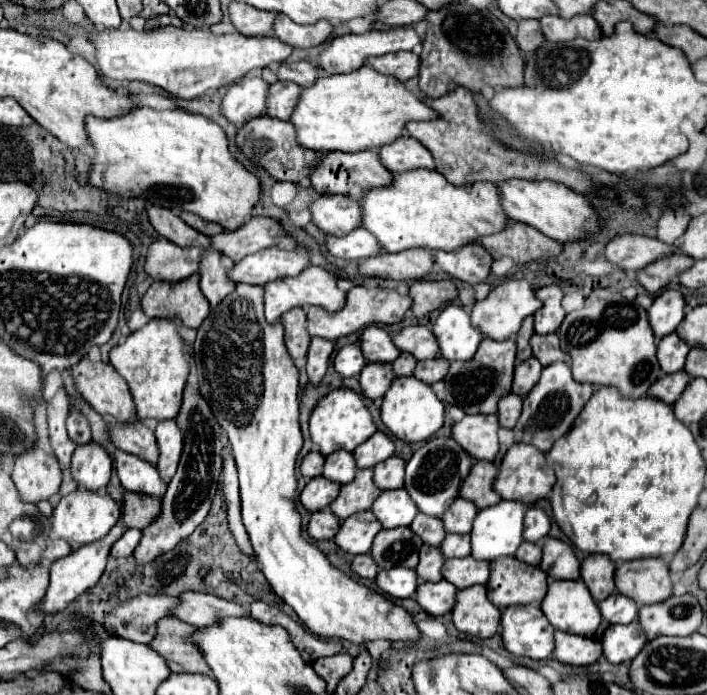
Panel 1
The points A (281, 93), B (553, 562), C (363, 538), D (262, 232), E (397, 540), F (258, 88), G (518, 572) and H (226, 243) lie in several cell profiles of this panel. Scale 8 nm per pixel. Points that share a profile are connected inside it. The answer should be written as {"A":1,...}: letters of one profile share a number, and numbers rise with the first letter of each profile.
{"A":1,"B":2,"C":3,"D":4,"E":5,"F":6,"G":7,"H":4}

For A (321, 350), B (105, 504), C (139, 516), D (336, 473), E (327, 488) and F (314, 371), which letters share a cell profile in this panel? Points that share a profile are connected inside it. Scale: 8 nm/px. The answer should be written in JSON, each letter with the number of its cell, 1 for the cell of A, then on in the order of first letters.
{"A":1,"B":2,"C":3,"D":4,"E":5,"F":1}

